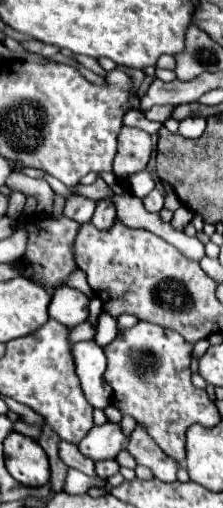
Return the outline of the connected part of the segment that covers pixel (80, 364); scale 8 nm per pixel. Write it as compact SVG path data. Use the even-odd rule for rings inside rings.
M95 340L77 342L71 346L71 356L75 364L75 374L79 376L81 390L87 398L87 402L93 408L107 408L113 396L111 386L105 382L105 354L101 346L95 344Z

